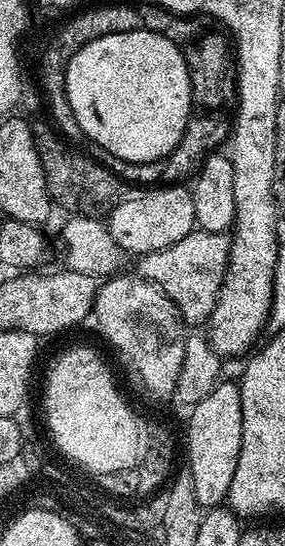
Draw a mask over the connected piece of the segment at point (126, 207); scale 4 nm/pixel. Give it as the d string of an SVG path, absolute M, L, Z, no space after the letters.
M152 185L136 190L110 211L105 224L120 249L132 257L148 255L157 249L169 249L169 245L181 241L181 237L197 227L193 197L183 185Z

